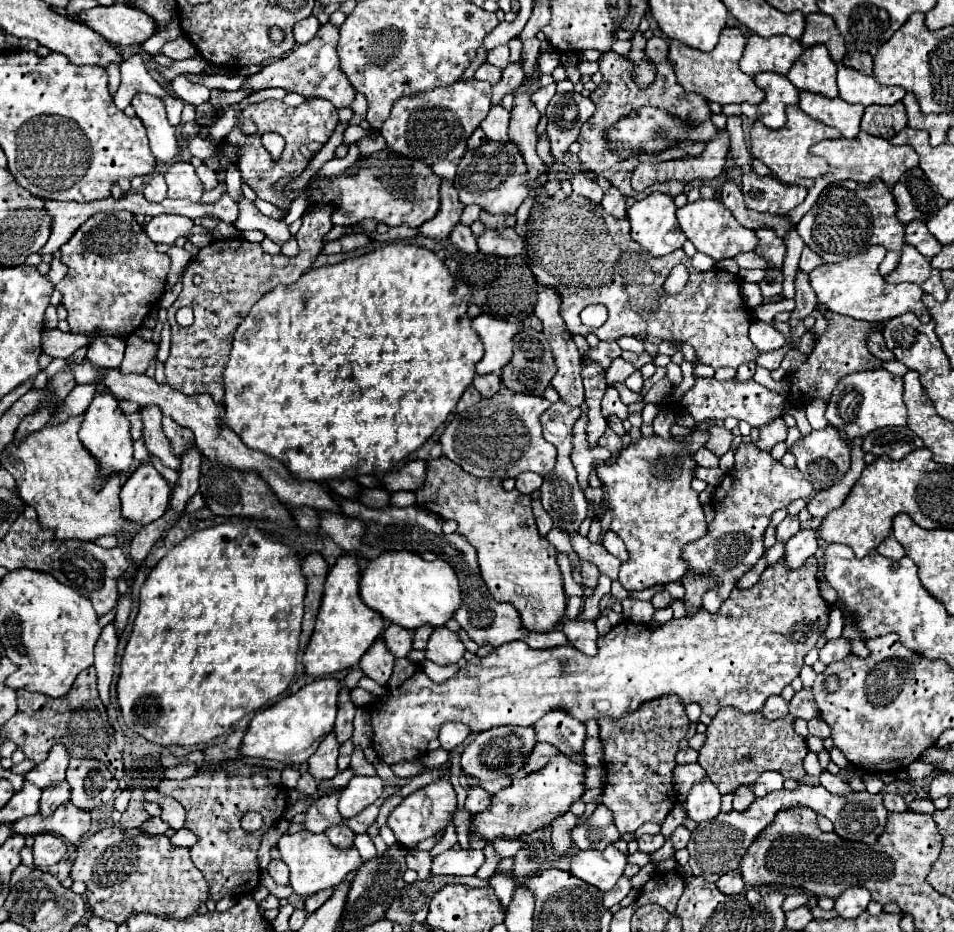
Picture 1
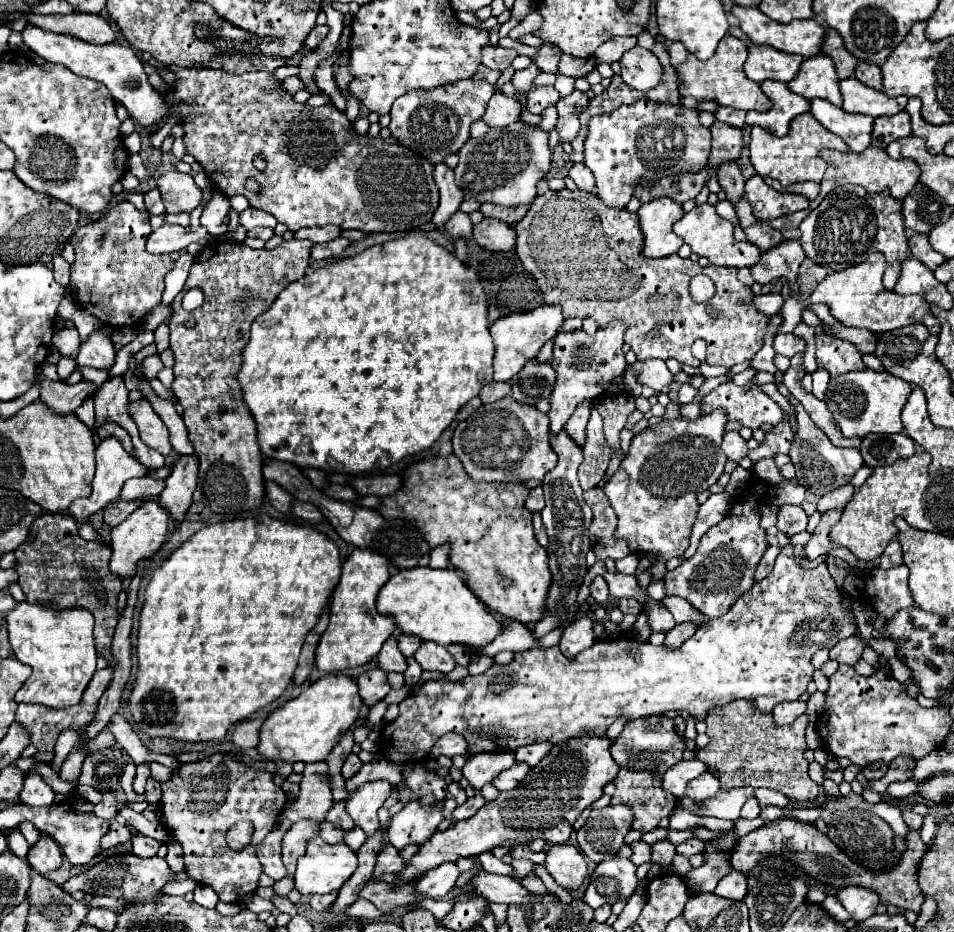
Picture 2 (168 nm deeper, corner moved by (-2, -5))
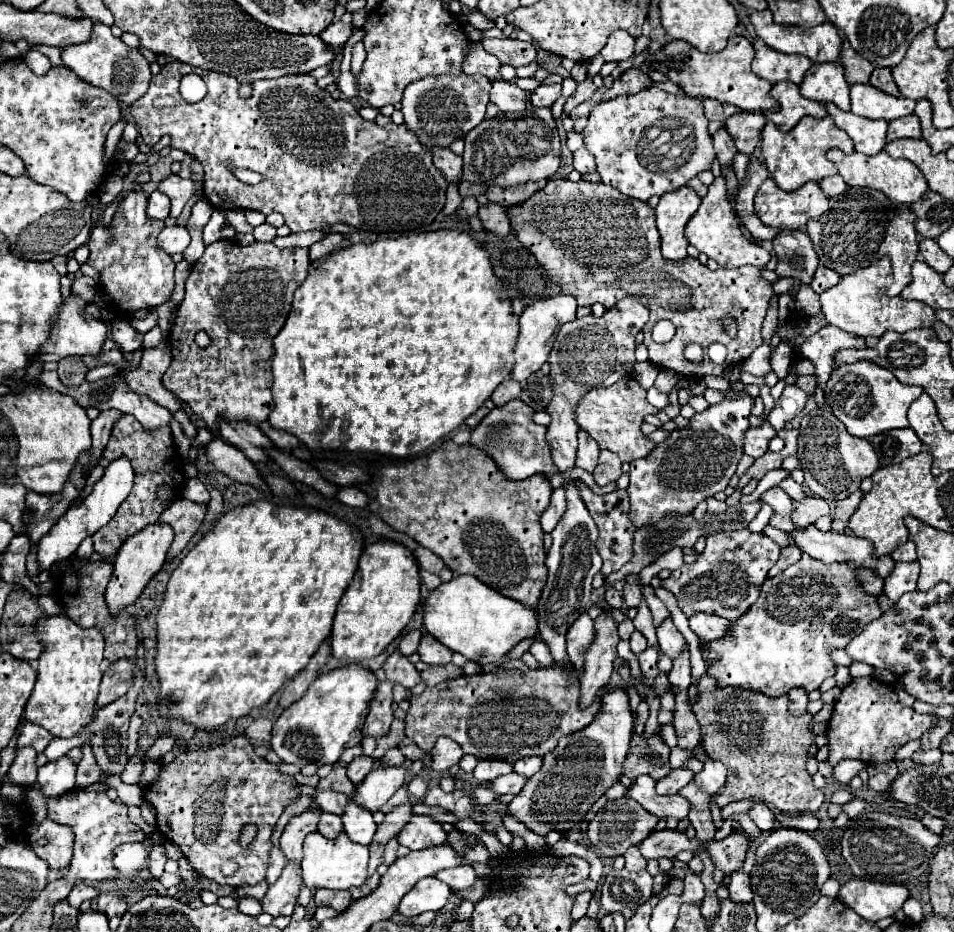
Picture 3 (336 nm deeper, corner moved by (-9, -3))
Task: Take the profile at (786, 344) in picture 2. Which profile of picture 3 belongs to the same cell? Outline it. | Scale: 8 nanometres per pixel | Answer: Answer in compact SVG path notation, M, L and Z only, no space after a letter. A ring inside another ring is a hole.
M824 326L814 336L806 338L800 350L802 356L814 364L817 383L824 388L836 364L834 356L840 350L862 350L862 348L866 348L864 338L842 332L836 326Z

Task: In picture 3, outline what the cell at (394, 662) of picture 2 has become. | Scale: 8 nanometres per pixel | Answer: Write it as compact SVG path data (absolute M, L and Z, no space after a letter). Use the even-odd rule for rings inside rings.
M398 650L386 658L382 668L384 668L386 678L392 684L400 684L404 688L414 688L420 682L420 674L414 668L414 664L404 654L400 654Z

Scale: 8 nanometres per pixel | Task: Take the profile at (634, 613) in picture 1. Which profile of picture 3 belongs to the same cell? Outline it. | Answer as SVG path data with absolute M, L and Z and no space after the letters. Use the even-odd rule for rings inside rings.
M624 582L624 592L622 592L622 596L624 596L624 602L626 602L628 608L638 606L640 600L642 600L642 592L640 592L638 584L634 584L634 582Z

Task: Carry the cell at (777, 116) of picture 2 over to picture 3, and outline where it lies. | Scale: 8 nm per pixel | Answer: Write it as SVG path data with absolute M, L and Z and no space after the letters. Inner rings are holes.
M778 82L776 86L772 86L770 94L778 100L780 110L778 112L766 112L766 118L772 120L782 132L792 130L798 124L798 120L804 116L814 116L814 118L826 118L828 116L826 108L822 104L802 98L796 84Z

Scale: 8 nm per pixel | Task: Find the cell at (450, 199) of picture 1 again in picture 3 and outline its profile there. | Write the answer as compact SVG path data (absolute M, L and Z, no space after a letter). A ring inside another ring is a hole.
M434 148L432 160L434 160L434 166L444 172L448 182L458 180L460 172L462 172L462 156L454 154L450 148Z

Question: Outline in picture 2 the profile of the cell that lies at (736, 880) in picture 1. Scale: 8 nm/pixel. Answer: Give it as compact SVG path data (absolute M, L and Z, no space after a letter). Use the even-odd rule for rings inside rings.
M733 870L731 874L727 874L715 888L717 896L729 898L729 900L743 900L747 894L747 876Z

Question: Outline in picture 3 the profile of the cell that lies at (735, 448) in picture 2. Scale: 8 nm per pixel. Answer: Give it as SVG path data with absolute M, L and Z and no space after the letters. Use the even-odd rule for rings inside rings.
M764 422L758 428L750 428L746 432L746 442L744 442L744 452L752 458L760 458L766 450L770 440L776 436L776 430L772 428L770 422Z

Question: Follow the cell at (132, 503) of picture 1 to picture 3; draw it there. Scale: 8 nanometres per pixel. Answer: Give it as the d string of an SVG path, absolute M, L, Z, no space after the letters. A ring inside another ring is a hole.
M152 524L122 544L122 548L118 550L118 554L114 558L114 574L112 574L108 588L106 588L106 604L110 608L110 614L118 616L120 610L124 610L126 606L130 606L138 600L138 596L142 594L146 584L162 570L164 560L166 560L166 552L172 544L172 538L174 538L174 532L170 526Z

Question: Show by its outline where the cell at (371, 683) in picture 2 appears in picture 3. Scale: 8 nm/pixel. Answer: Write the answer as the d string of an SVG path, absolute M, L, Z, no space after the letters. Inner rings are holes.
M382 680L378 684L374 700L370 702L370 712L368 712L366 722L362 726L362 734L378 740L378 738L388 734L392 720L394 720L394 714L392 714L392 684L388 680Z

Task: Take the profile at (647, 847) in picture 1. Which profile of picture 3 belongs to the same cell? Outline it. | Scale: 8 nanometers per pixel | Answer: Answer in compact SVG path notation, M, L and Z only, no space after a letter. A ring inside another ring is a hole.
M630 846L626 850L624 858L626 858L626 870L630 870L630 872L636 872L636 870L646 868L646 858L638 852L638 846Z

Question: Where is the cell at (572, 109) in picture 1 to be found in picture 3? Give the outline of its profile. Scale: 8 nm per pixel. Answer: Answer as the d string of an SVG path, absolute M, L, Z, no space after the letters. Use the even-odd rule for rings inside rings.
M584 80L584 82L580 82L578 84L578 88L576 88L576 92L568 98L568 102L564 104L564 110L566 112L570 112L574 106L578 106L580 102L584 102L584 100L588 100L592 94L596 92L596 86L594 86L594 82L592 80Z

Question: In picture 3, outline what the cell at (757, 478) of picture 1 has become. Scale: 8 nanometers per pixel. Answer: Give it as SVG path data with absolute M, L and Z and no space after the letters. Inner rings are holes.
M750 530L718 532L706 538L706 550L696 556L696 562L674 570L670 578L662 580L662 588L676 596L678 608L686 618L706 612L734 622L734 618L746 614L746 610L758 600L760 586L778 556L780 546L762 534L752 534Z

